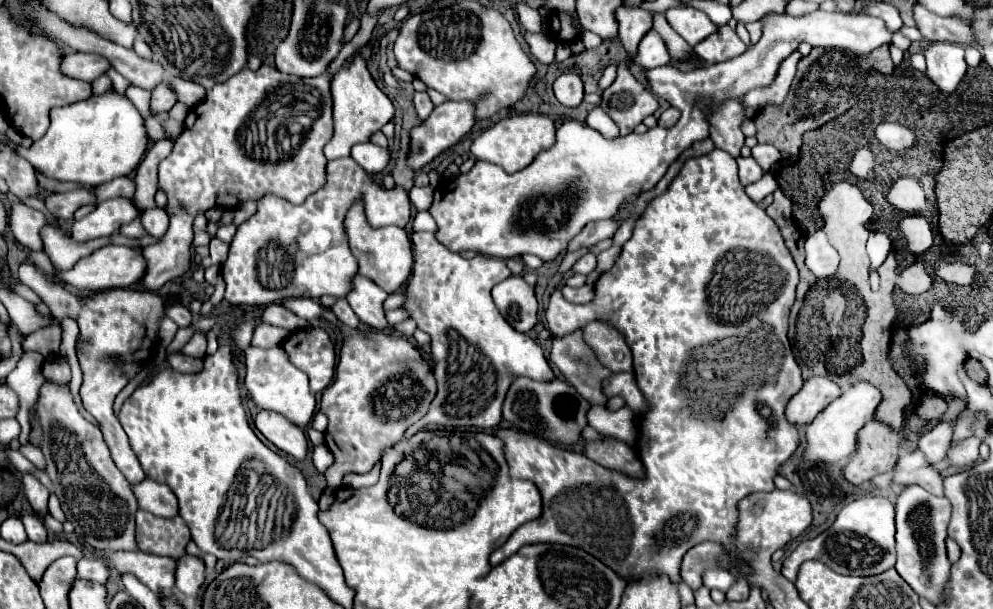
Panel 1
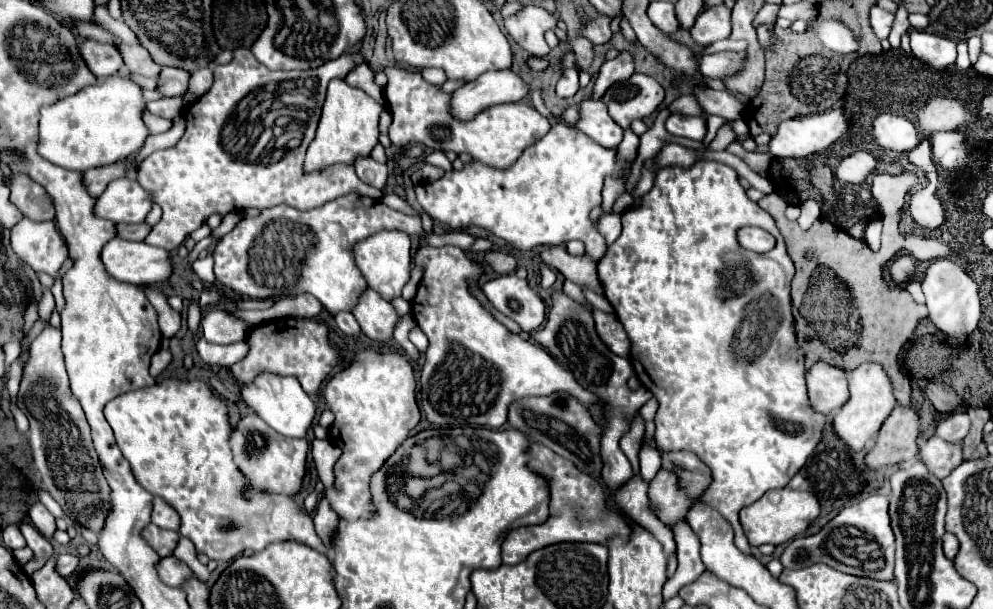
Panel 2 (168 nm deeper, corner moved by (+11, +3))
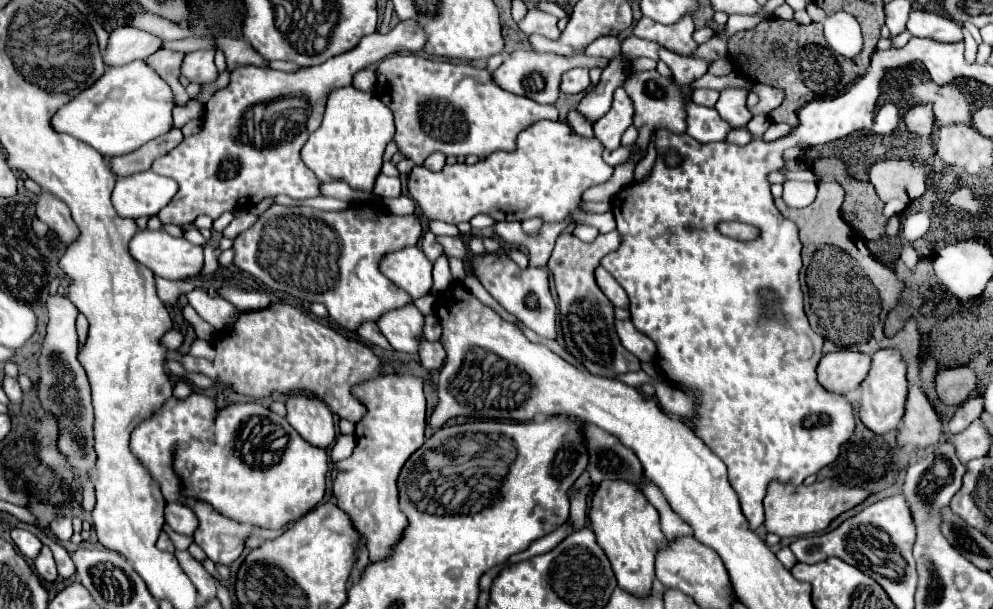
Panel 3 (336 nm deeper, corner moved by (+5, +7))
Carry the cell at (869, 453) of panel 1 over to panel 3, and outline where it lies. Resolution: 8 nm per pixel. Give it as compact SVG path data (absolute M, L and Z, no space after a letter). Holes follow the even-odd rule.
M916 383L910 387L906 413L902 419L902 427L898 429L898 445L918 445L930 447L940 441L942 421L928 401L922 387Z

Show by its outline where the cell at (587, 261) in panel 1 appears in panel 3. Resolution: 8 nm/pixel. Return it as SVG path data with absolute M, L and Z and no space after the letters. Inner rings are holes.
M578 223L578 225L574 227L574 235L576 235L578 239L582 239L582 241L594 241L594 237L598 235L598 231L596 231L592 225L582 225L582 223Z

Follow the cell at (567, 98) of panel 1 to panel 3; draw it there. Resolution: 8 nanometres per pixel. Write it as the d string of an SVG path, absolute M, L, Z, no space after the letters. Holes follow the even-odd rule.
M572 69L572 71L564 73L560 91L562 93L580 93L580 91L586 91L588 87L590 87L588 69Z

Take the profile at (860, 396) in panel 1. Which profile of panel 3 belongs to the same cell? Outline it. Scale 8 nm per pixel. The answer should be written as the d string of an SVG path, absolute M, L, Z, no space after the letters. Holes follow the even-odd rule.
M882 349L872 355L872 369L868 377L862 381L862 405L860 405L860 419L862 423L878 433L884 435L896 429L904 415L906 395L908 395L908 381L906 381L906 361L898 349Z

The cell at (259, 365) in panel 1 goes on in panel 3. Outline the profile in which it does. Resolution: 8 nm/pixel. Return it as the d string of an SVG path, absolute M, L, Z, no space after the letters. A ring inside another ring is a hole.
M286 397L288 423L314 447L326 449L336 441L336 427L332 411L316 397Z

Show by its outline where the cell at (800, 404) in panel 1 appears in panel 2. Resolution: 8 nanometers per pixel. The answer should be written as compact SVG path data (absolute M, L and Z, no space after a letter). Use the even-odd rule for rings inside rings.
M818 363L806 373L806 383L810 405L818 413L834 413L848 401L848 381L840 369Z

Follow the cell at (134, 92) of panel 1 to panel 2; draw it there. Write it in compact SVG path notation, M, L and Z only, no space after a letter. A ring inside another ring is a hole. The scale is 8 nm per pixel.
M147 108L143 113L143 120L147 128L150 129L150 133L152 134L159 134L159 133L166 132L172 126L171 120L162 117L154 118L154 115L151 114Z

